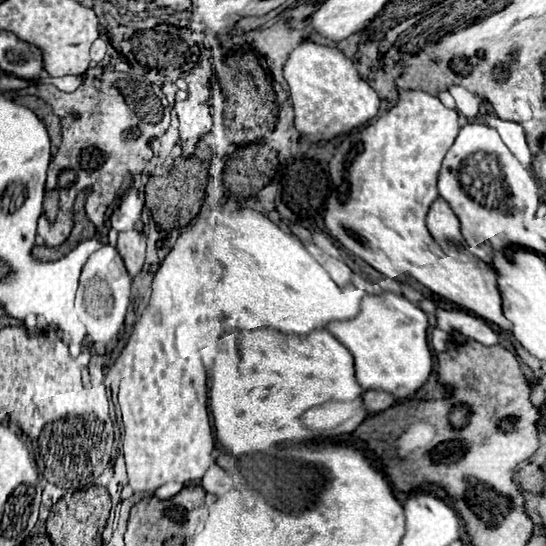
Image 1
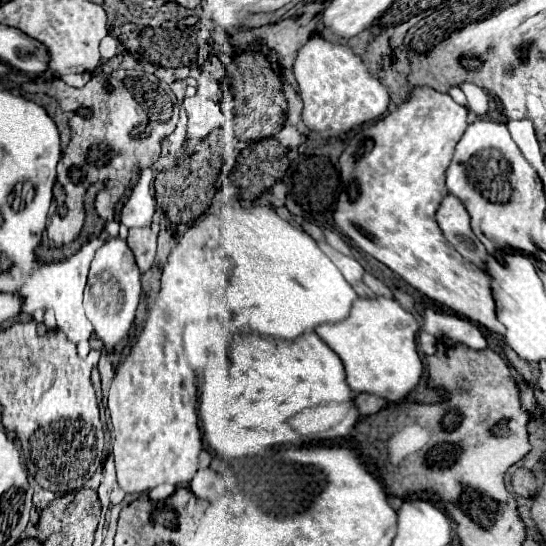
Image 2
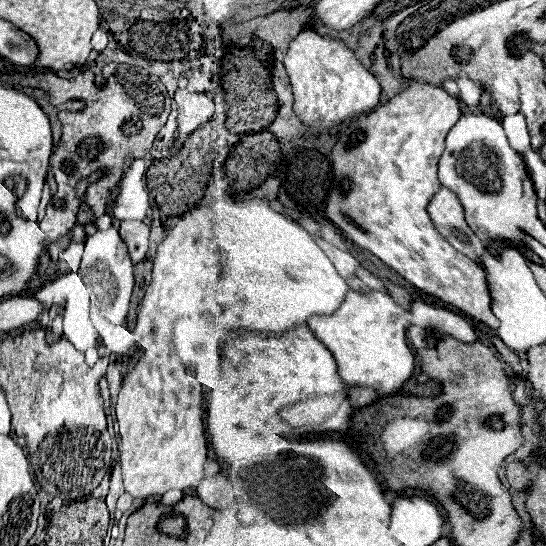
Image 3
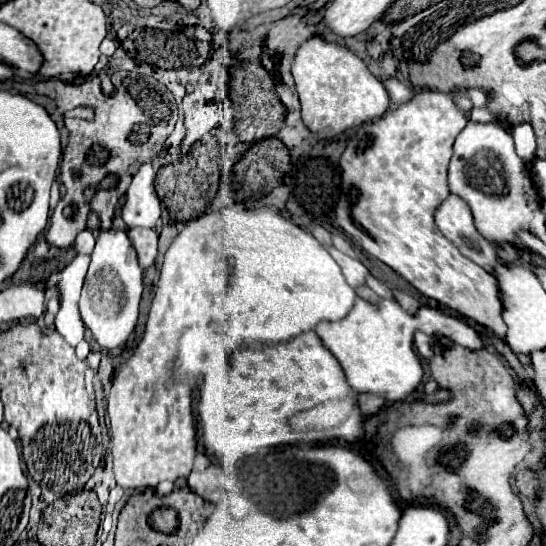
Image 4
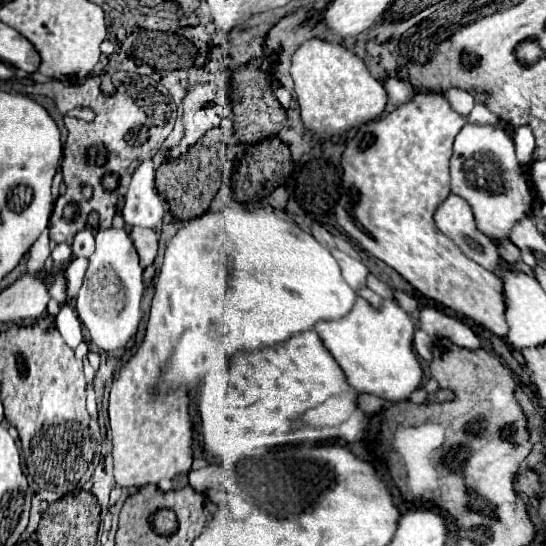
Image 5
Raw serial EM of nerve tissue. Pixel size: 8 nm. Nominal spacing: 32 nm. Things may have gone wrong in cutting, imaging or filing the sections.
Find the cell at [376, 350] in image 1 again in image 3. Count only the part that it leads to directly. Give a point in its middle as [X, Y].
[367, 335]

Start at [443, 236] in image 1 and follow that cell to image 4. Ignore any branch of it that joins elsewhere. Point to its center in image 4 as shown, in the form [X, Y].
[453, 217]

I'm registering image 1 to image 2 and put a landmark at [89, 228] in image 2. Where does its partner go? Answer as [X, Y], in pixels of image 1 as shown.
[79, 231]

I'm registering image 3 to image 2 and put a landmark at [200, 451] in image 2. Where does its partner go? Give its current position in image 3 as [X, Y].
[208, 458]

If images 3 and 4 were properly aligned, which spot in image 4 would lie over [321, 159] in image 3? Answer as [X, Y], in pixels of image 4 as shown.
[329, 166]

